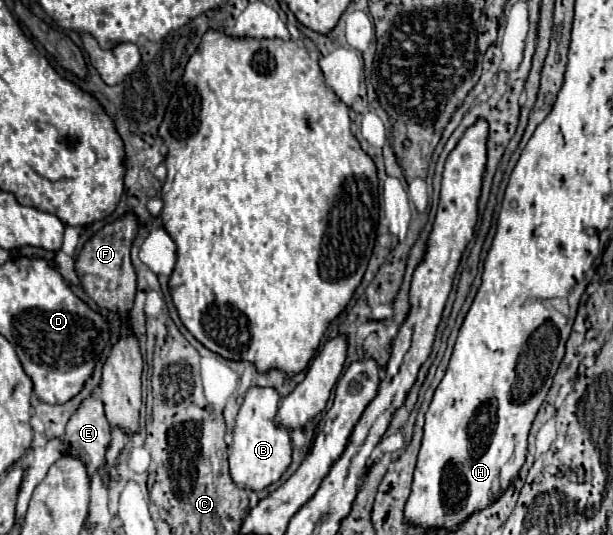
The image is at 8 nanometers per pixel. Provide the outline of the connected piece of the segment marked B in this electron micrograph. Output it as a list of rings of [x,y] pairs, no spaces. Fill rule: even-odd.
[[[251,387],[239,409],[237,423],[233,429],[233,447],[229,451],[229,473],[231,479],[247,491],[261,491],[271,483],[277,483],[291,463],[291,439],[289,431],[275,427],[273,419],[279,405],[279,393],[271,387]]]

